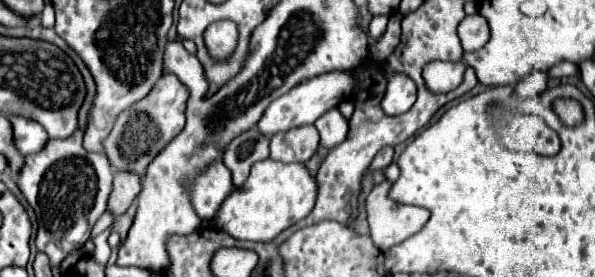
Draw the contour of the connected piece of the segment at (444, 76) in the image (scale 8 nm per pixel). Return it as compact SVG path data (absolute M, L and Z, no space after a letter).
M429 62L423 68L423 78L433 94L447 94L461 84L461 76L457 76L457 64L453 62Z

